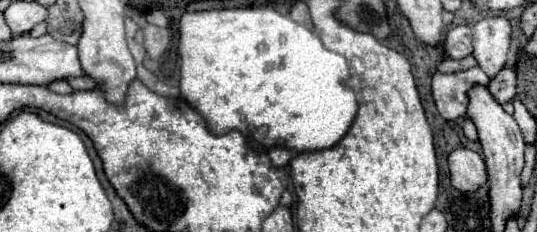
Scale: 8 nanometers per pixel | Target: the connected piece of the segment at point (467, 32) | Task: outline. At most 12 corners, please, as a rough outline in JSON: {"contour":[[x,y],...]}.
{"contour":[[452,26],[444,34],[444,54],[460,60],[472,54],[472,28]]}

